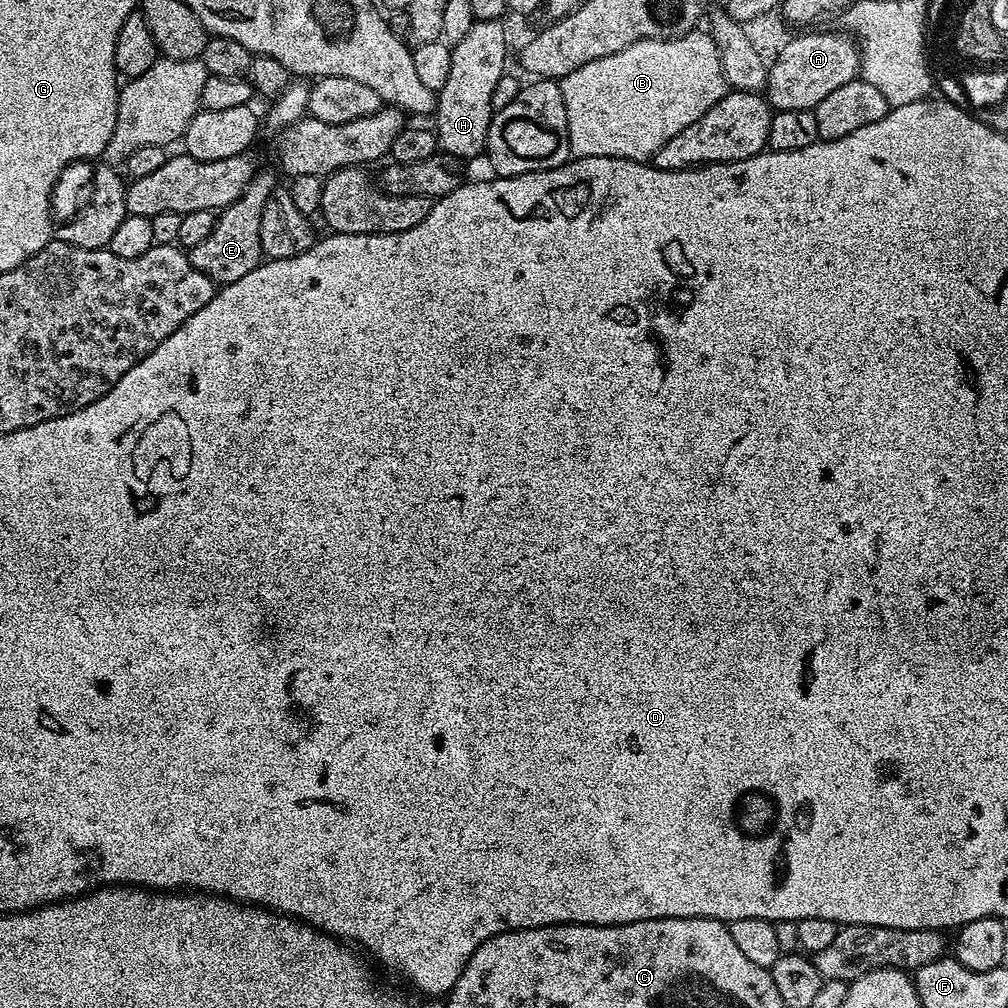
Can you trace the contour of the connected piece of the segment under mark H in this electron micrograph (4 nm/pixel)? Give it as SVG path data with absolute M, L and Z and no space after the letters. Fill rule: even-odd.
M477 20L474 26L470 26L470 31L466 33L466 38L462 38L462 42L451 45L450 75L446 78L446 86L442 86L436 97L434 131L439 147L462 162L474 159L479 152L481 155L488 146L488 131L494 111L494 86L498 86L498 78L506 75L504 63L508 60L508 36L504 33L504 26L499 20Z

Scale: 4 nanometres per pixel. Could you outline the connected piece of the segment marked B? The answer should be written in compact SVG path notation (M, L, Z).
M693 30L687 32L685 36L679 36L673 40L639 40L626 46L626 50L622 50L620 54L610 54L606 58L586 62L586 66L578 66L578 70L574 70L574 74L566 74L563 80L559 81L559 85L562 90L562 102L566 102L566 122L568 123L571 151L582 158L622 158L623 160L648 162L662 145L670 142L670 138L674 138L674 134L679 134L681 130L686 130L686 126L690 126L690 122L696 122L698 118L702 118L702 114L706 114L706 110L710 110L710 106L714 106L714 102L721 100L724 93L729 91L729 86L724 81L722 74L718 46L712 41L712 37L707 31L700 31Z

